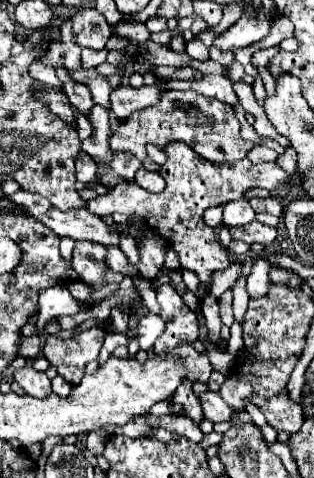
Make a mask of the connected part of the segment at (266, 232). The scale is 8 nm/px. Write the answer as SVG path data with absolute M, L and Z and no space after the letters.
M252 221L248 227L230 227L230 233L234 239L242 239L246 241L248 245L252 243L272 243L276 239L276 227L268 227L264 223L258 223L258 221Z

